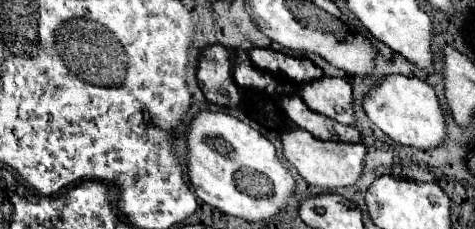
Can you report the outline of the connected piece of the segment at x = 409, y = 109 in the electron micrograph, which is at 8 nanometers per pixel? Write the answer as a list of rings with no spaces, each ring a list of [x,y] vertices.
[[[402,74],[384,76],[376,86],[372,86],[364,94],[362,108],[366,116],[398,144],[428,150],[442,144],[446,138],[444,114],[436,98],[436,92],[430,84],[426,84],[420,78],[408,78]]]

